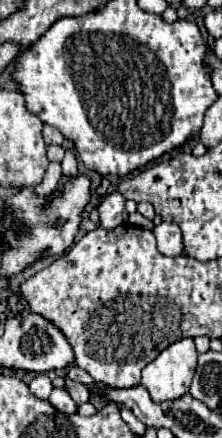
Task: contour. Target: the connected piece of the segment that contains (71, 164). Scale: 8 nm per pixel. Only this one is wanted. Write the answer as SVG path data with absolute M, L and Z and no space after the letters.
M70 150L65 151L61 161L62 173L67 176L76 176L78 174L78 163L74 153Z

